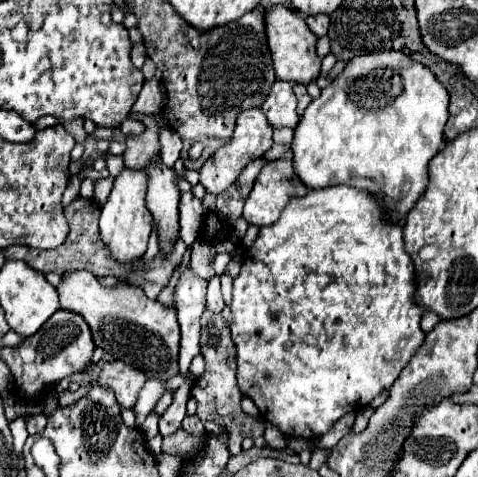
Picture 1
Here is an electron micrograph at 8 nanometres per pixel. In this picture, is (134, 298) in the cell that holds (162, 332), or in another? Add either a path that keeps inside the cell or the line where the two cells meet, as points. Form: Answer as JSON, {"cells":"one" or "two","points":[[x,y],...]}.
{"cells":"one","points":[[152,325]]}

